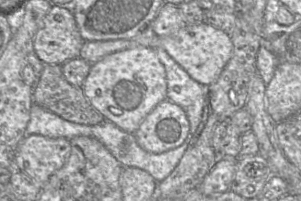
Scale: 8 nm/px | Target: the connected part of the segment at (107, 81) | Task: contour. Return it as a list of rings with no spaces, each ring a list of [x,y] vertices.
[[[134,47],[108,54],[91,64],[81,89],[105,120],[127,133],[134,134],[146,115],[167,99],[166,72],[155,49]]]

